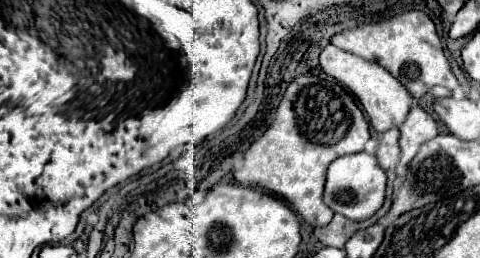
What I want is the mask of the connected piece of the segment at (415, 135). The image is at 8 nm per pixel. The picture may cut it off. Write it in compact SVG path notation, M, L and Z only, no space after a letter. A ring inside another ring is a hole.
M411 106L403 126L399 128L401 138L399 138L399 146L401 146L401 164L409 164L413 160L413 156L417 154L419 146L431 138L435 138L439 134L437 124L433 120L431 114L427 114L425 110L421 110L419 106Z

